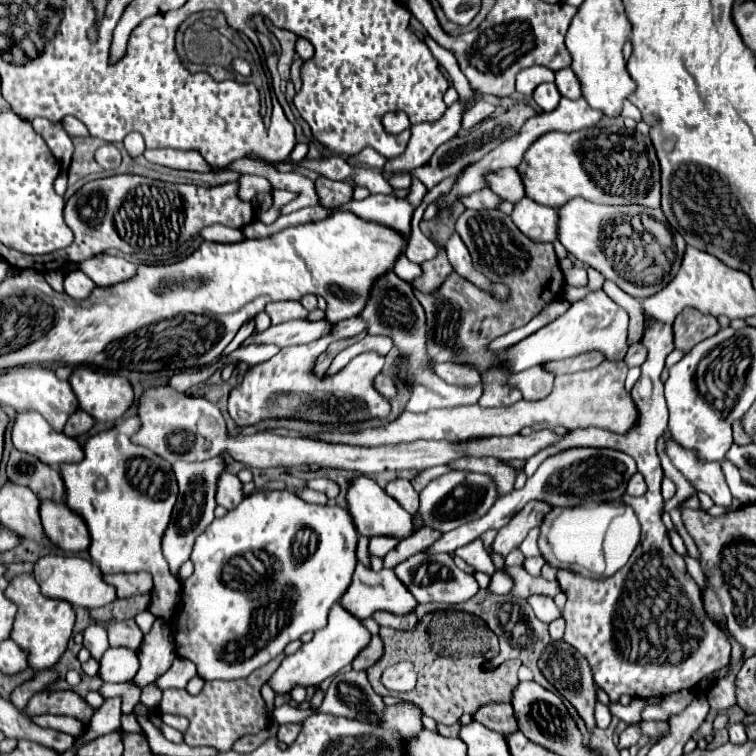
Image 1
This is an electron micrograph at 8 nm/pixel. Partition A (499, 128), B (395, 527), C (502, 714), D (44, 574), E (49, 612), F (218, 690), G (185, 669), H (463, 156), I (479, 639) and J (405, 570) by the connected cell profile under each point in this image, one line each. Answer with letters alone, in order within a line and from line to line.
A H
B
C
D
E
F
G
I
J

